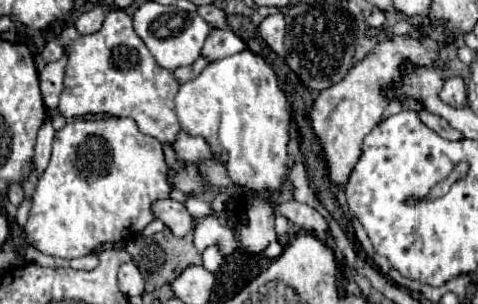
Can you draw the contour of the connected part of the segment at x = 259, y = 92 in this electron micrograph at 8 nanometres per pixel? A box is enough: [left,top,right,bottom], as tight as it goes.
[175,50,289,256]

